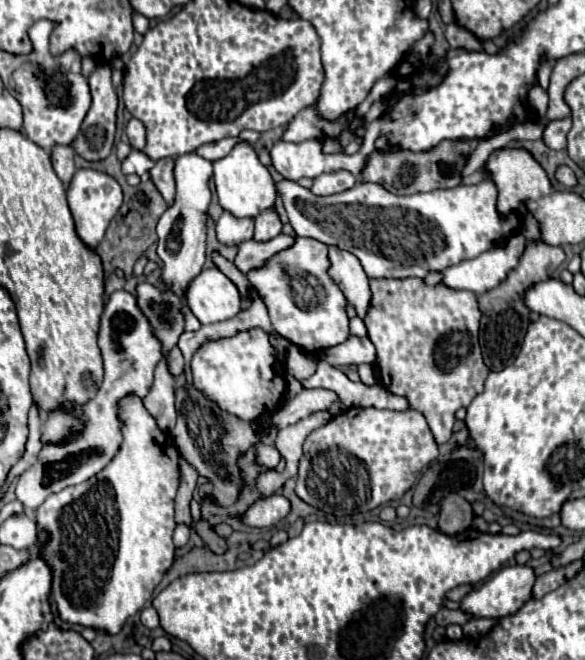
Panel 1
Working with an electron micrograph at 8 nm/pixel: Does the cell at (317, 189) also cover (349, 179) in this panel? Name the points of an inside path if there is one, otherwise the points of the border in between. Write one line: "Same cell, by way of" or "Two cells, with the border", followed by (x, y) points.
Same cell, by way of (333, 179)

